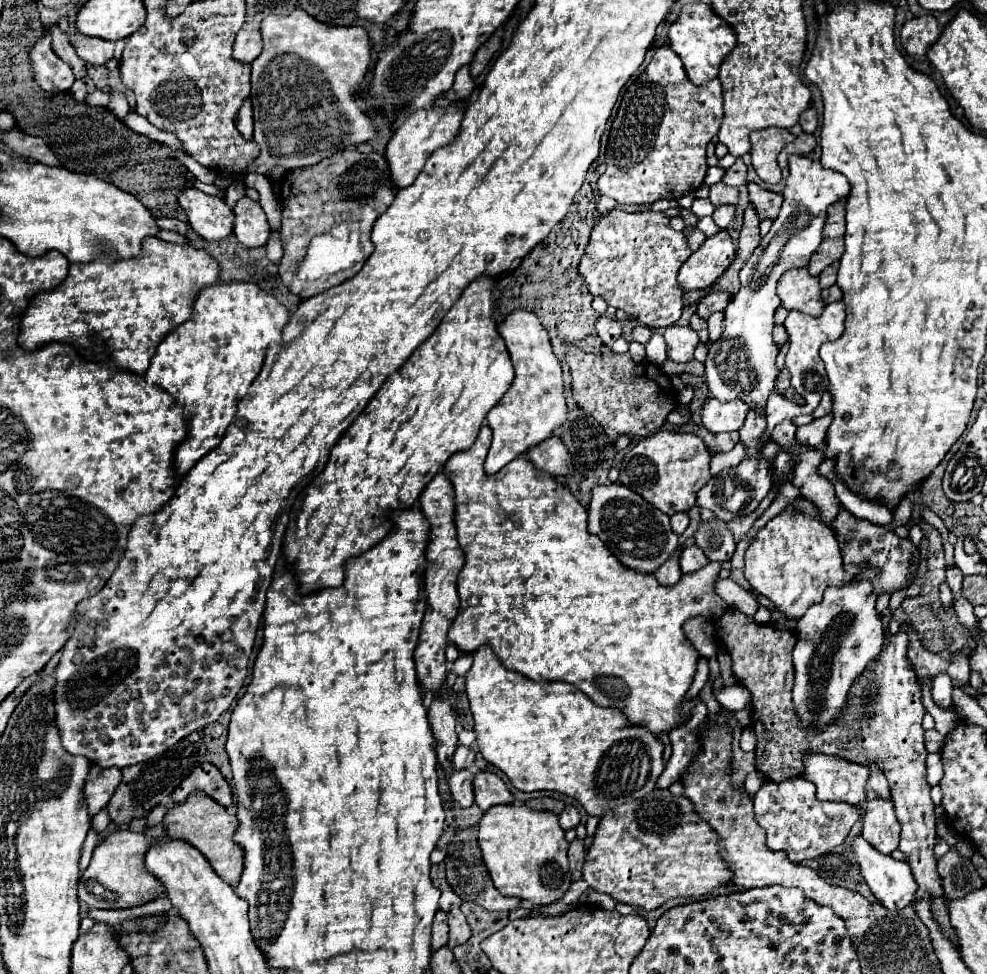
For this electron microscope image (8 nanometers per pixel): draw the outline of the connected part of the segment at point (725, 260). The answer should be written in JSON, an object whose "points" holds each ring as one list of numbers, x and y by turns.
{"points":[[719,230,707,238,697,252,679,270,679,286,683,290,701,290,711,286,735,258,735,244,727,230]]}

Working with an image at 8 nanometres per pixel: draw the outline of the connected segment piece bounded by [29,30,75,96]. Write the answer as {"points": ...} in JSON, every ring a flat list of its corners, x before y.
{"points":[[45,30,45,34,33,44,29,52,29,64,35,76,35,82,47,92,47,96,55,92,65,92,75,82,75,76,67,64,55,56,51,50,51,32]]}

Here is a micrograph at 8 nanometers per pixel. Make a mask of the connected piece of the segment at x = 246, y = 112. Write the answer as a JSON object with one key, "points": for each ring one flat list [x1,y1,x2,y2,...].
{"points":[[247,98,237,116,235,116,235,124,237,124,237,130,245,136,245,138,251,138,253,136,253,112,251,112,251,98]]}

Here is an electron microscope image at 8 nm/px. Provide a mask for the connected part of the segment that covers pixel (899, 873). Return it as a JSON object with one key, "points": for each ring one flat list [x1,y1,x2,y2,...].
{"points":[[855,836,853,838,853,856,855,860,859,862,859,868,861,868,861,876,865,878,865,882,869,884,871,892,875,894,875,898,887,908,887,910,901,910,905,908,907,904,913,902,913,896,915,896,915,890,917,890,917,882,911,874,911,868,907,862,899,862,895,858,891,858,889,854,881,854,877,848,873,848,871,844,867,844,863,840,863,836]]}

